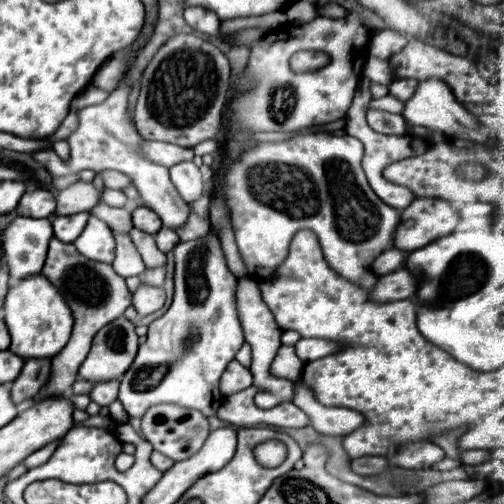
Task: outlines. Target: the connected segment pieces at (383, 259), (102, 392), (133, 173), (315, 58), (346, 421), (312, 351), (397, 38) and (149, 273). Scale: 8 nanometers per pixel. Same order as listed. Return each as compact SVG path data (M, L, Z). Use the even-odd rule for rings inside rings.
M396 248L384 250L384 252L374 260L374 264L372 264L372 272L374 272L376 276L390 274L390 272L402 268L402 264L404 264L404 256L406 256L406 254L400 252L400 250L396 250Z
M110 380L104 384L96 384L90 392L90 398L100 406L110 406L114 400L118 400L118 380Z
M120 86L102 104L88 106L88 108L82 108L78 112L80 126L68 138L72 156L70 156L70 160L66 164L60 162L60 158L56 154L44 154L42 150L32 154L32 156L36 156L36 160L40 160L40 164L44 164L48 168L48 172L52 172L52 176L56 176L56 178L60 178L60 176L74 176L74 174L78 174L84 168L90 168L94 172L118 170L118 172L126 174L132 180L132 184L140 192L142 202L148 208L156 210L156 214L160 216L164 226L178 228L178 226L182 226L186 222L186 218L190 214L190 206L184 204L182 196L178 194L176 186L172 184L172 180L168 176L168 168L148 160L140 152L140 148L144 144L144 138L138 134L138 130L134 126L134 120L132 120L130 112L128 112L130 90L132 90L130 86Z
M298 52L292 58L294 70L316 70L328 62L328 56L322 52Z
M298 382L298 388L296 388L294 404L308 414L310 424L320 434L346 436L346 434L350 434L352 430L356 430L356 428L360 428L364 424L364 416L360 412L356 412L356 410L318 404L314 400L312 392L308 392L308 388L304 388L300 382Z
M301 338L296 344L296 354L302 362L307 363L320 357L333 354L341 349L342 346L336 342L318 339Z
M380 30L370 40L370 54L380 60L390 60L392 54L400 52L406 46L406 38L394 30Z
M154 268L146 270L142 276L142 282L148 286L162 286L164 284L164 268Z

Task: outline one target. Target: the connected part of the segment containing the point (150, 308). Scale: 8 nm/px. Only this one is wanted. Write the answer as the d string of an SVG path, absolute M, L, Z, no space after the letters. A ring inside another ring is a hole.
M140 286L136 292L134 292L134 308L140 316L148 316L156 310L160 310L166 302L166 296L164 296L164 290L162 288L148 288L148 286Z

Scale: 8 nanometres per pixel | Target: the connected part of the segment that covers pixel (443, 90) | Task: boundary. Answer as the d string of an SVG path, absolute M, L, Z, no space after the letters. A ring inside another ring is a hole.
M428 78L428 80L420 80L416 86L416 92L412 94L412 98L408 98L404 102L404 112L402 116L406 118L406 122L416 124L416 126L424 126L428 130L440 130L446 136L456 136L456 138L466 138L466 140L474 140L474 142L484 142L484 144L494 144L496 142L496 132L478 124L478 120L464 110L464 106L452 96L452 90L448 88L448 84L444 84L438 78Z

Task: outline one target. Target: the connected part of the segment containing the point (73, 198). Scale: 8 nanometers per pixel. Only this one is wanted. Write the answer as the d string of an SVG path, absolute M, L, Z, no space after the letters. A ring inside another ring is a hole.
M74 182L64 190L54 192L56 194L56 212L54 216L70 216L70 214L78 214L78 212L88 212L92 210L98 202L102 192L98 192L92 184L88 182Z

